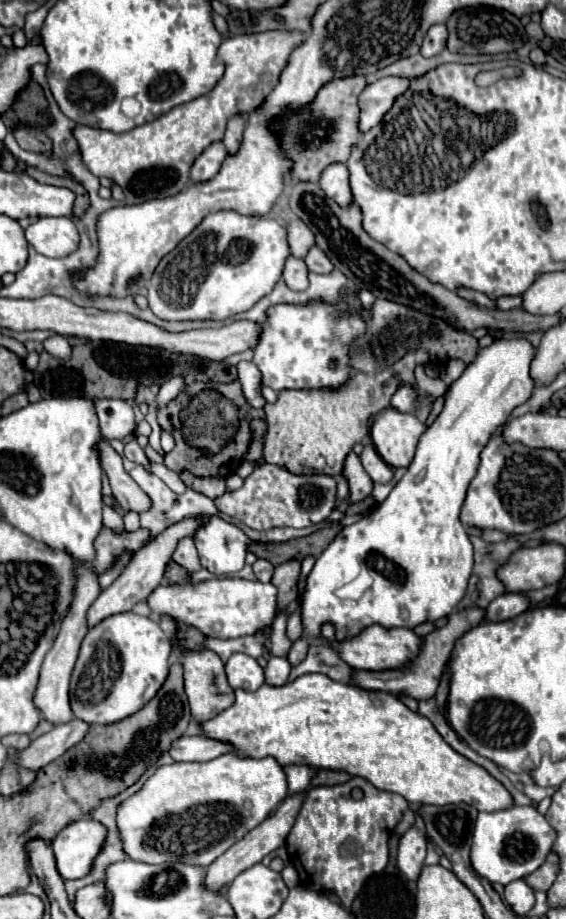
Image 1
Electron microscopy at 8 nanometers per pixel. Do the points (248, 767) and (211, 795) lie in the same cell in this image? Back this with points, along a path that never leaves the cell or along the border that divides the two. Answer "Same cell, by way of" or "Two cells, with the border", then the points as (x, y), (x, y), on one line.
Same cell, by way of (212, 774), (212, 793)

